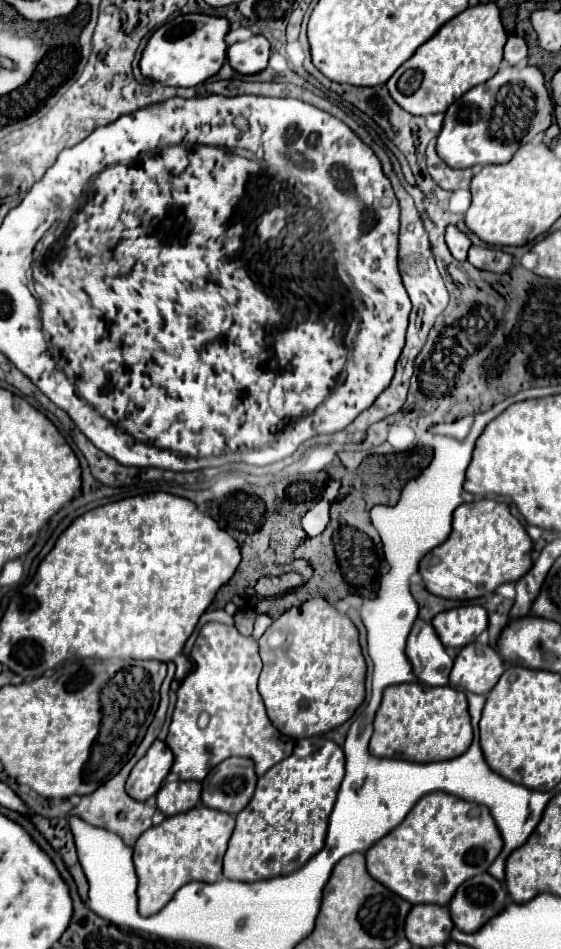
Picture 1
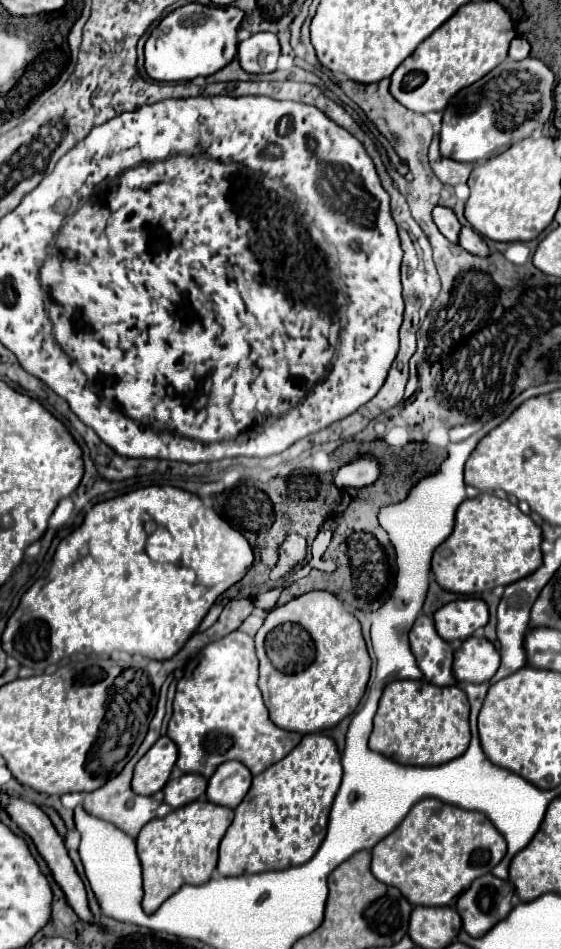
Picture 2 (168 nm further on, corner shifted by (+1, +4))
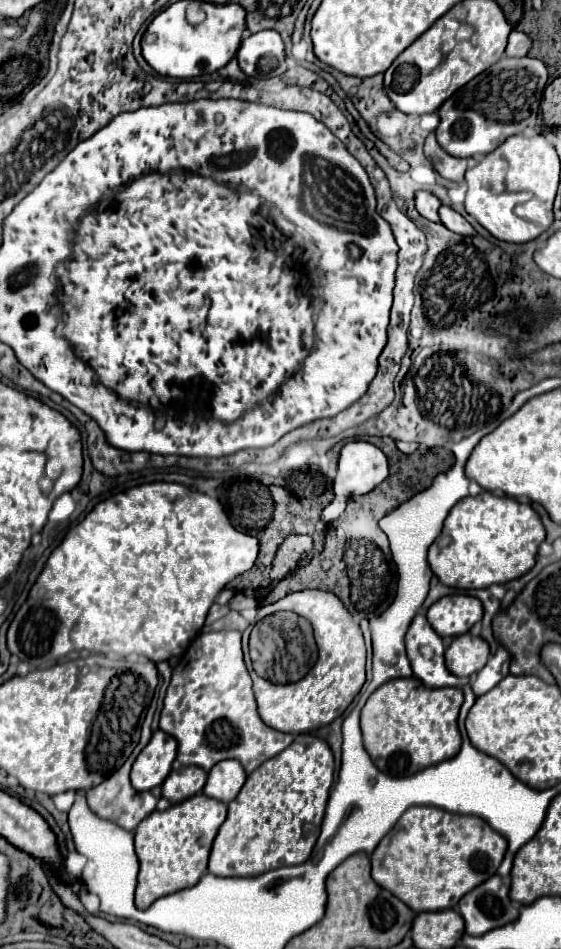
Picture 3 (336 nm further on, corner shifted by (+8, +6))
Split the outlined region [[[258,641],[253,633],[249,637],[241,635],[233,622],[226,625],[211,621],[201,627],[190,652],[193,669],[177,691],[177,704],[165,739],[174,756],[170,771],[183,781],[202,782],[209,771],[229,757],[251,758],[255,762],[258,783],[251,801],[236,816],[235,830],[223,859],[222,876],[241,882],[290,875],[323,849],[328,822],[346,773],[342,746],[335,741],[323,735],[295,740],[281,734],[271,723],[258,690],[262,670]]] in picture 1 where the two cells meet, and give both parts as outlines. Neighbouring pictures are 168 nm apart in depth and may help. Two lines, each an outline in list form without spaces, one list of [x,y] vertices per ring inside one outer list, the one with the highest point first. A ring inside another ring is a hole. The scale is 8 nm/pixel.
[[[211,621],[201,627],[190,652],[193,669],[177,691],[177,704],[165,739],[165,744],[174,756],[170,771],[179,775],[180,780],[202,782],[209,771],[224,759],[233,756],[251,758],[255,762],[257,776],[260,776],[282,759],[286,759],[295,748],[296,740],[281,734],[271,723],[259,694],[258,678],[262,670],[262,660],[258,641],[259,639],[253,638],[253,633],[249,637],[241,635],[233,622],[226,625]]]
[[[323,735],[296,740],[295,748],[286,759],[282,759],[281,762],[276,763],[271,769],[268,769],[265,774],[258,776],[258,783],[251,801],[249,801],[249,804],[237,814],[235,830],[233,830],[227,852],[223,859],[222,876],[234,881],[254,882],[277,876],[290,875],[290,873],[294,873],[297,869],[301,869],[301,867],[303,867],[313,855],[316,855],[321,849],[323,849],[328,831],[328,822],[345,773],[345,755],[342,746],[337,745],[335,741],[328,739]]]

